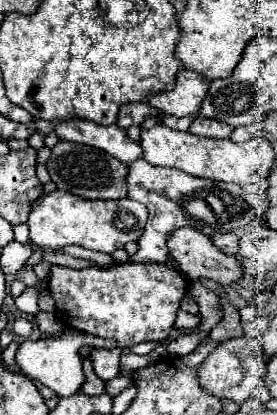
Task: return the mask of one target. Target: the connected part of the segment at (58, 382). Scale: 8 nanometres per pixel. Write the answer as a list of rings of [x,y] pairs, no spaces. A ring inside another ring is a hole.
[[[66,330],[60,338],[46,338],[46,340],[24,340],[16,352],[16,362],[18,368],[32,380],[42,382],[44,386],[52,388],[58,396],[72,396],[80,392],[80,386],[84,382],[84,372],[82,372],[82,358],[80,358],[80,348],[84,345],[93,347],[105,347],[108,349],[117,348],[113,339],[104,339],[76,330]]]

